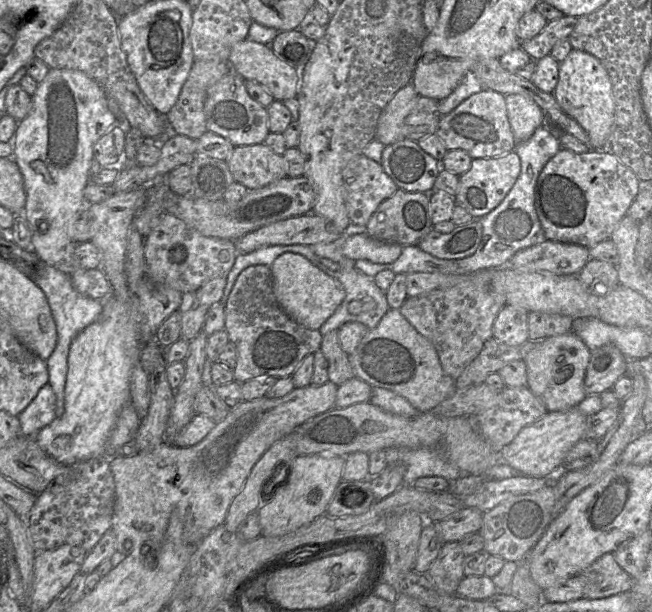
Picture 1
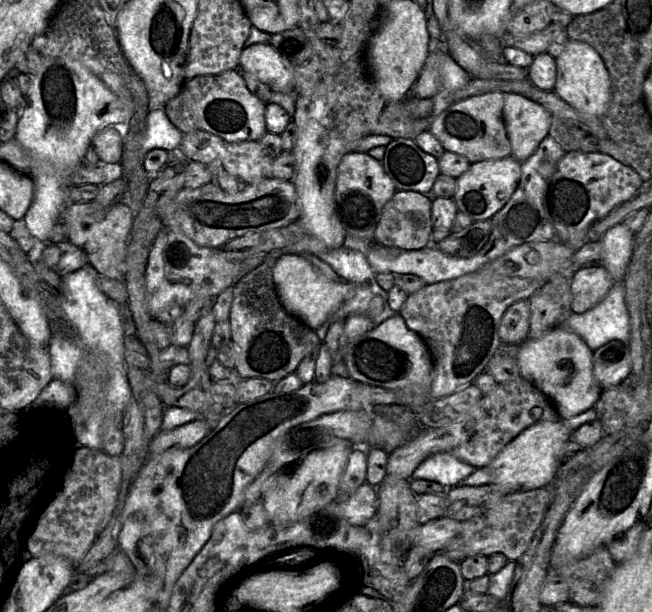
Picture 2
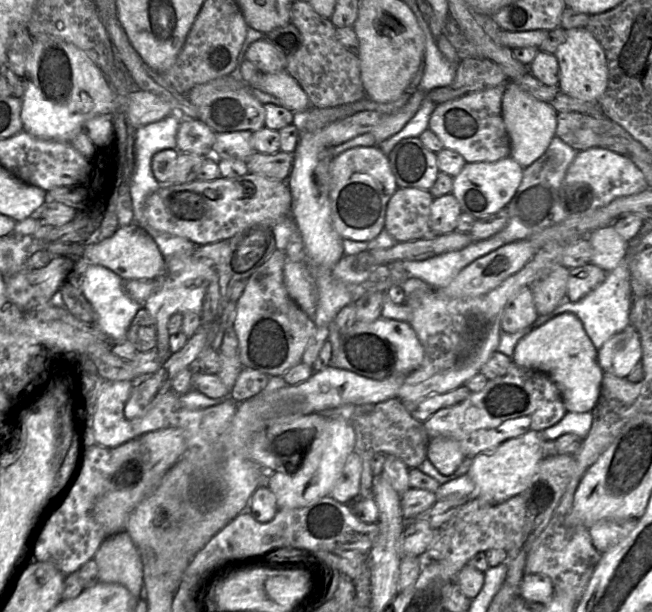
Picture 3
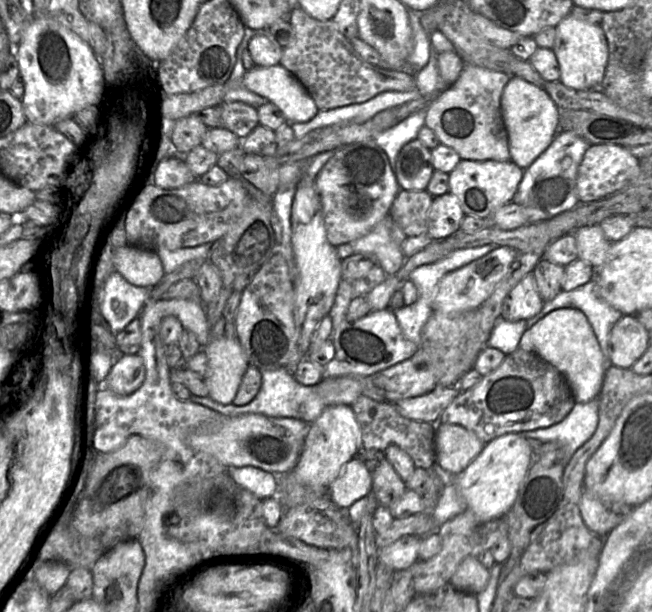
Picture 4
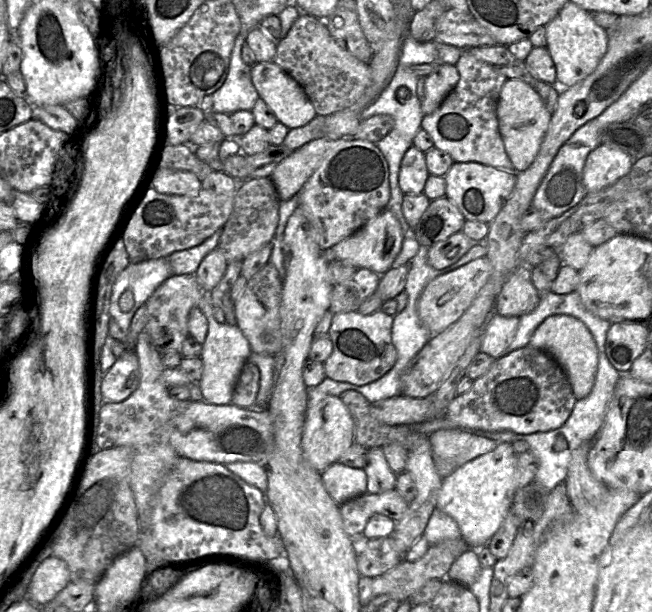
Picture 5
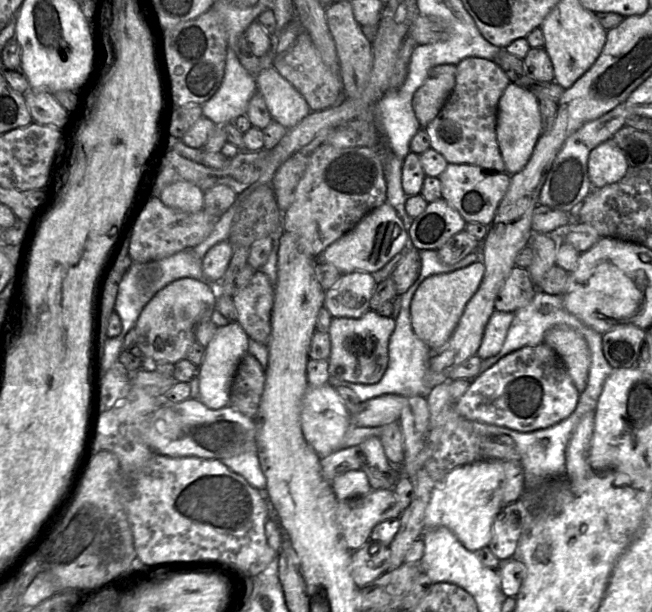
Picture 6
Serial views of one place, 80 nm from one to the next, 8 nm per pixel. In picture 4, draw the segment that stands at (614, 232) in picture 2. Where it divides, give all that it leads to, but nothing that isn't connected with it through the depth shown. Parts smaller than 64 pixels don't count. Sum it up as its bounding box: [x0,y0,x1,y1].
[572,226,611,268]

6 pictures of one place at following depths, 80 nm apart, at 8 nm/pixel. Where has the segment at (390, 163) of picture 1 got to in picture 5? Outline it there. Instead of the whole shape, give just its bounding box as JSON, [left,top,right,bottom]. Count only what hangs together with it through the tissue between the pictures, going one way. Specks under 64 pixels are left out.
[399,145,428,194]

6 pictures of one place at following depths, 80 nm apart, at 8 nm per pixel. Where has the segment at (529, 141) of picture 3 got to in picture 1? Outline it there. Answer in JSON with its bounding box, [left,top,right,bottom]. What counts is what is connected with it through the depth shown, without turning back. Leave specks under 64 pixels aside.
[505,94,546,144]

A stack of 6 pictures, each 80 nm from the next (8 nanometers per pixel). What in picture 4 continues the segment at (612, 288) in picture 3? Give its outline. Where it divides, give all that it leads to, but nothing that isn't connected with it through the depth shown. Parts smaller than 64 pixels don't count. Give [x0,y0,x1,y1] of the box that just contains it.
[526,281,624,373]

